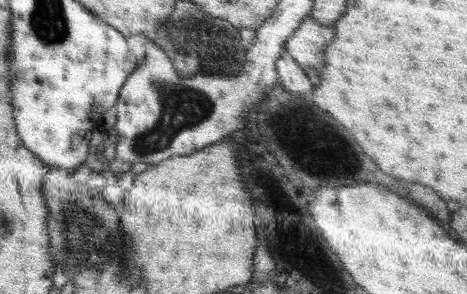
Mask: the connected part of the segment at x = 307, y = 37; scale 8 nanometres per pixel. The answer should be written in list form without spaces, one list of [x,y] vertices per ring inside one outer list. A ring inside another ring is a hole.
[[[308,17],[288,36],[285,49],[299,66],[318,69],[322,65],[324,45],[332,39],[332,35],[332,26],[320,25]]]

